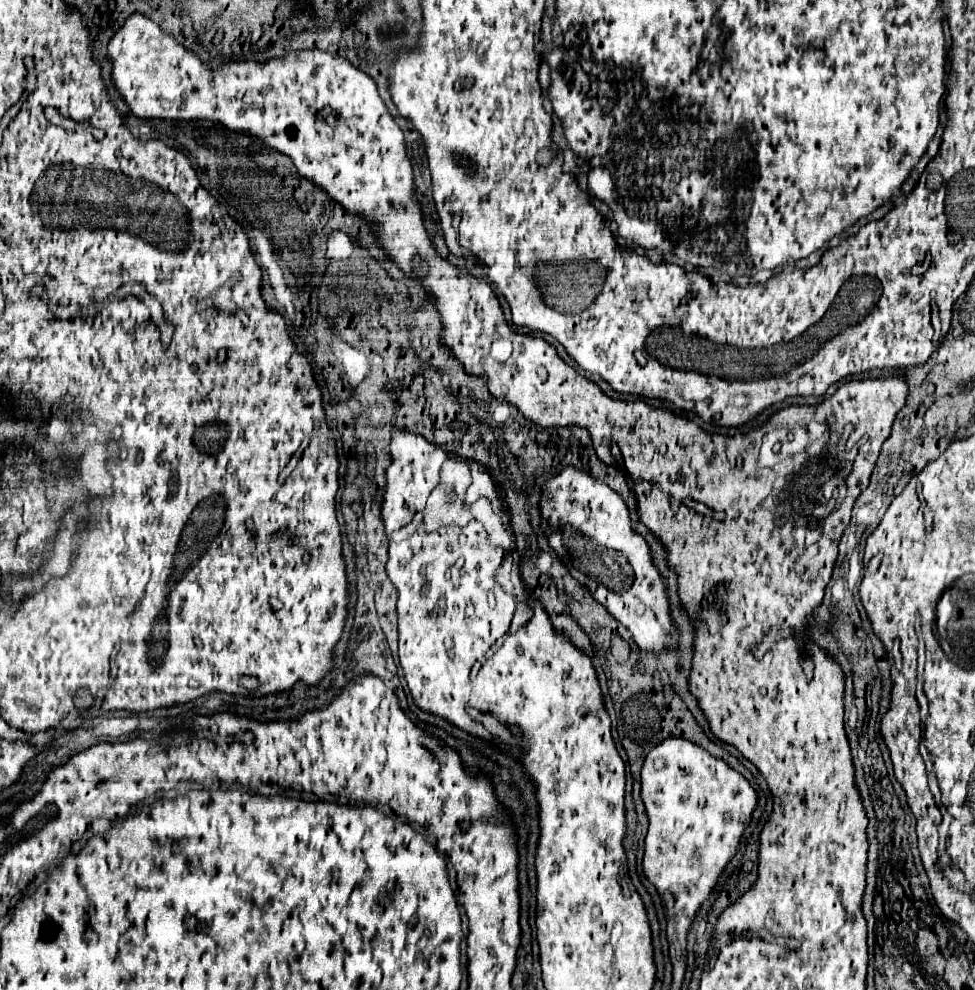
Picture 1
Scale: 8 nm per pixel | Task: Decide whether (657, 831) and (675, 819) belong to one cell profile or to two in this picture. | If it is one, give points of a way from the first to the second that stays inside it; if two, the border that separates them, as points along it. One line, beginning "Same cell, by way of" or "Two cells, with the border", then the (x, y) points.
Same cell, by way of (668, 823)

